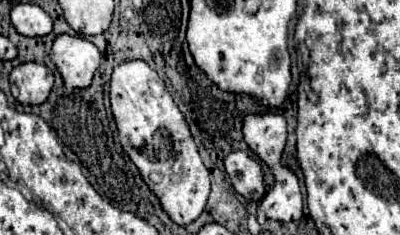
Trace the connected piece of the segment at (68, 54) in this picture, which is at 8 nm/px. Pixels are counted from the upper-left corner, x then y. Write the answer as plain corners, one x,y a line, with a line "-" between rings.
69,34
55,38
49,56
67,88
87,88
101,62
101,52
93,42

